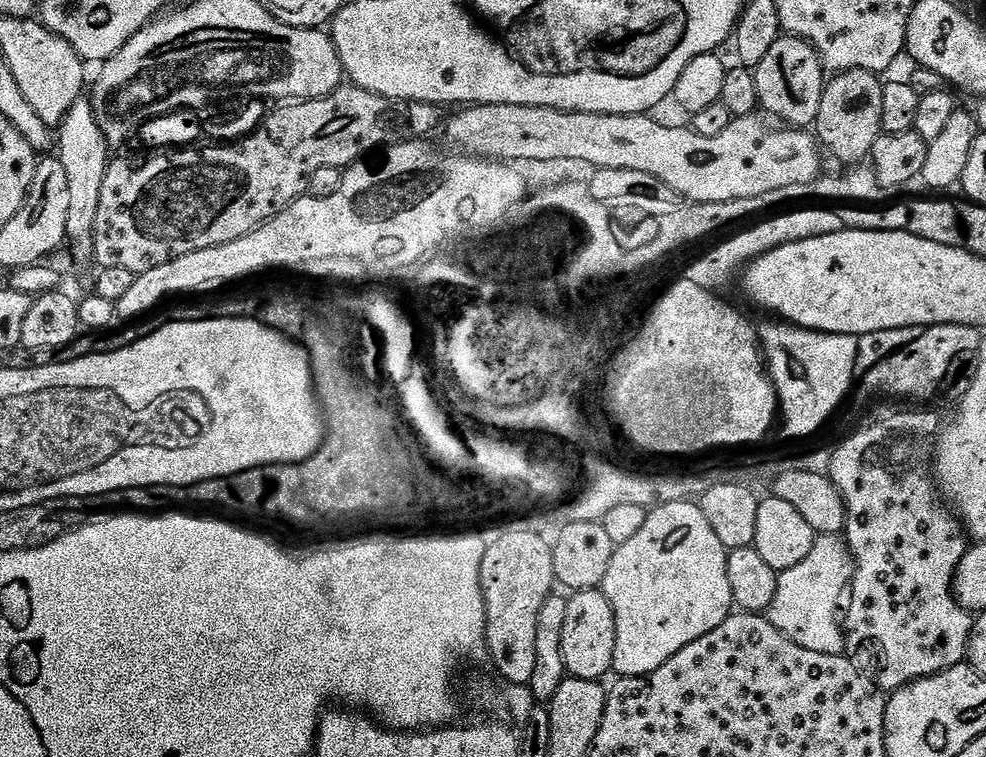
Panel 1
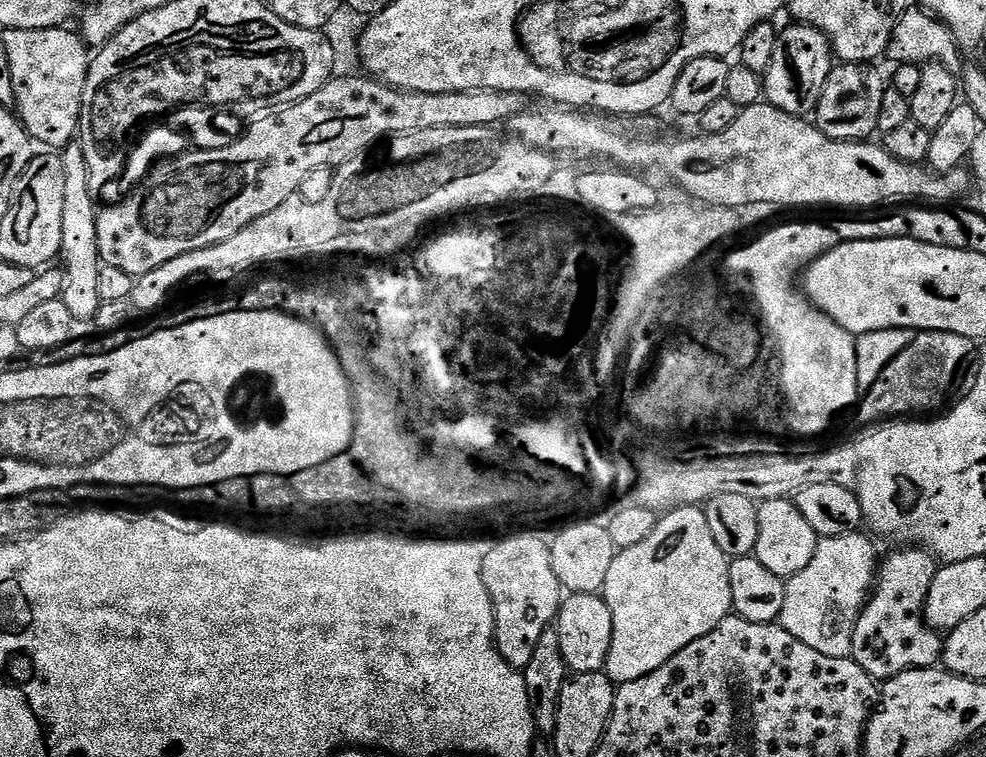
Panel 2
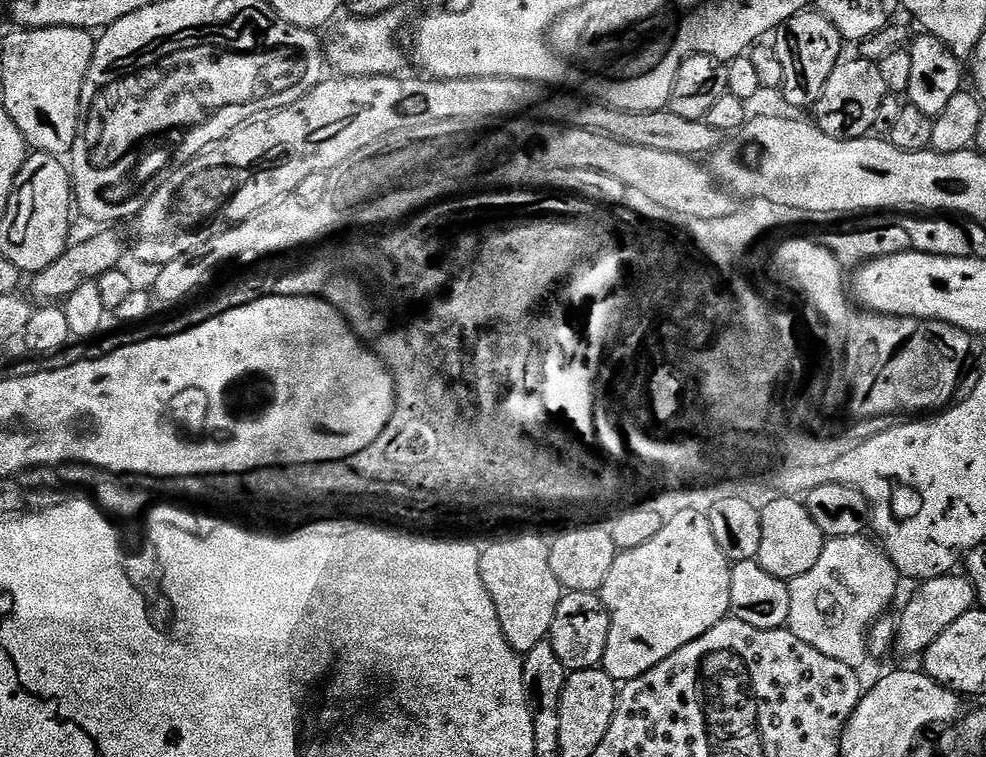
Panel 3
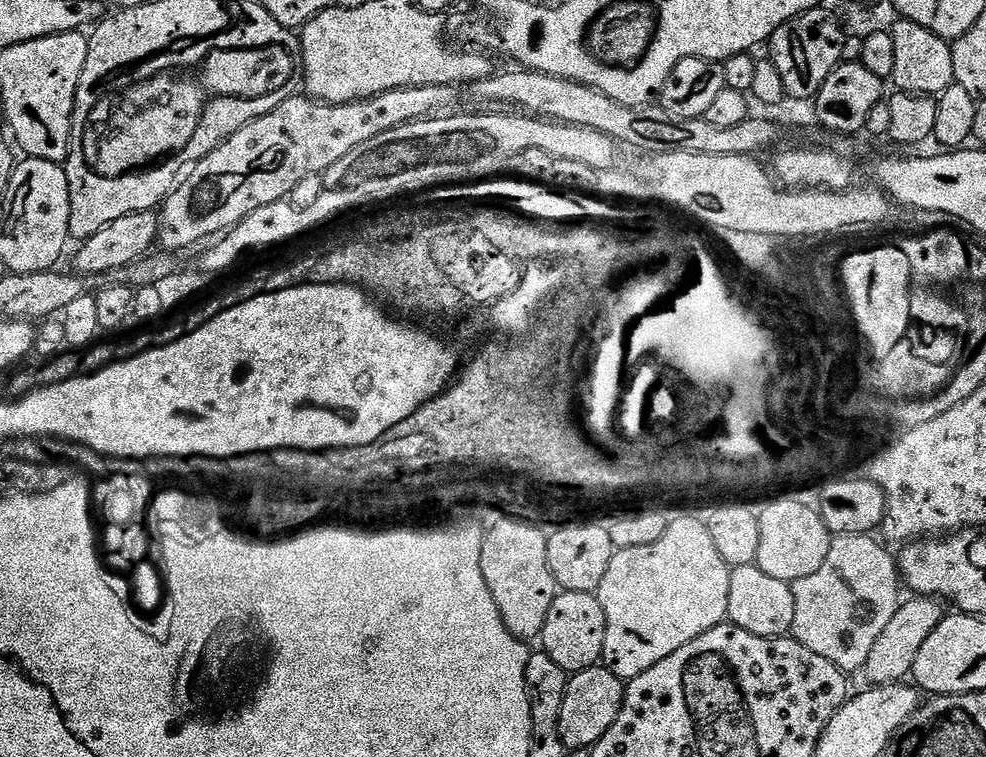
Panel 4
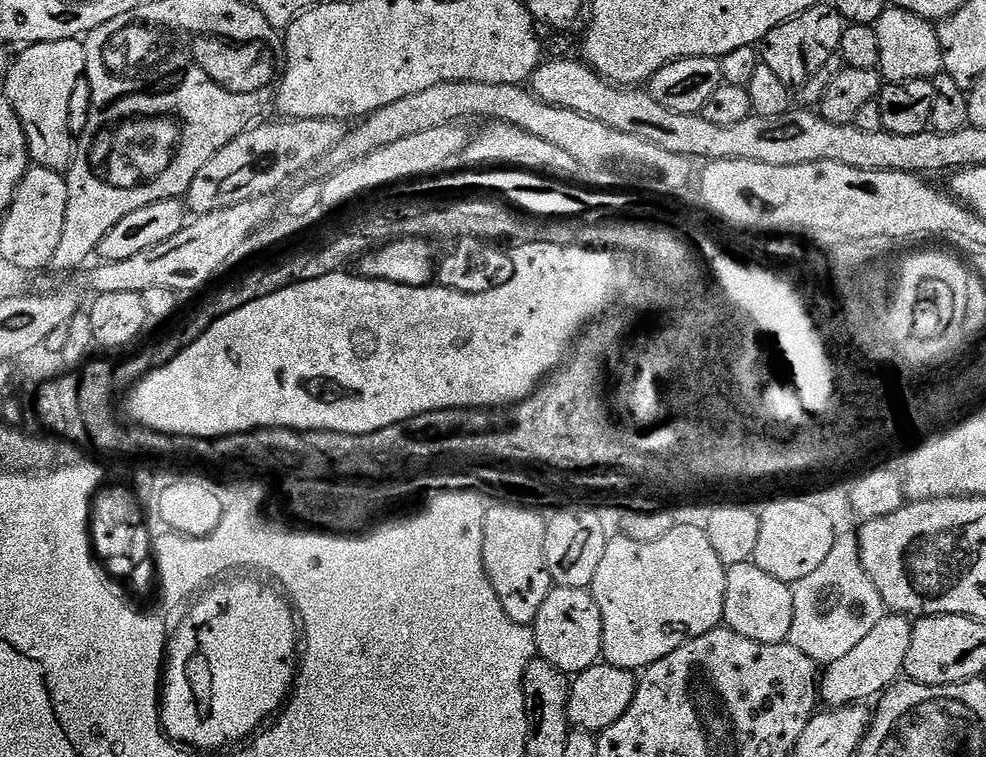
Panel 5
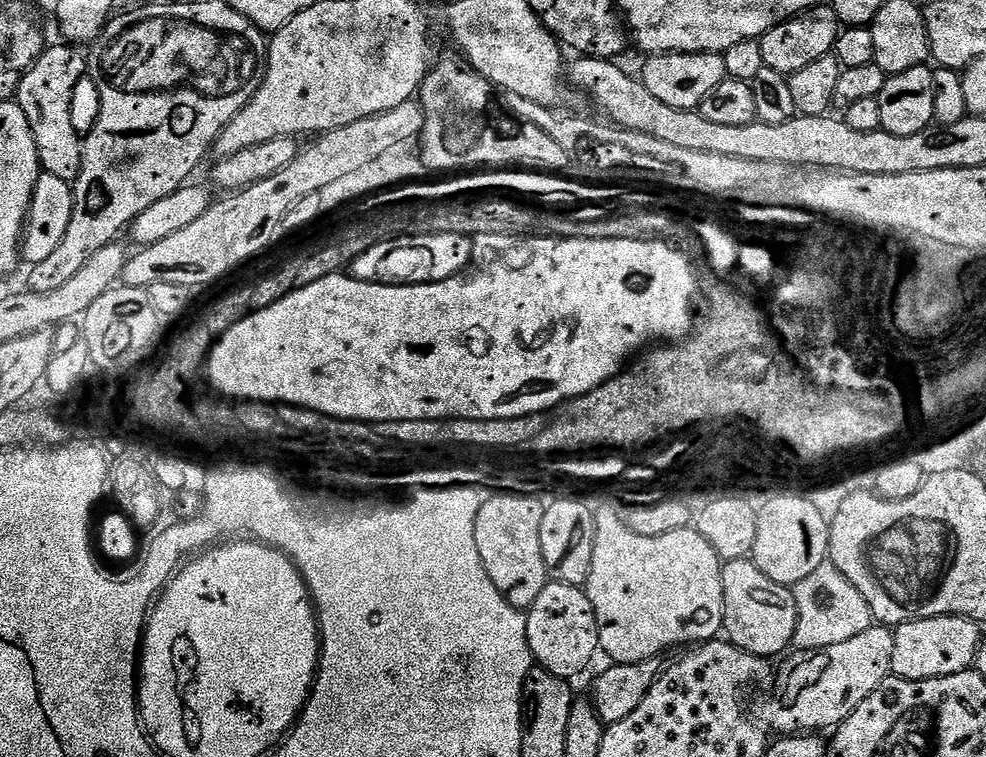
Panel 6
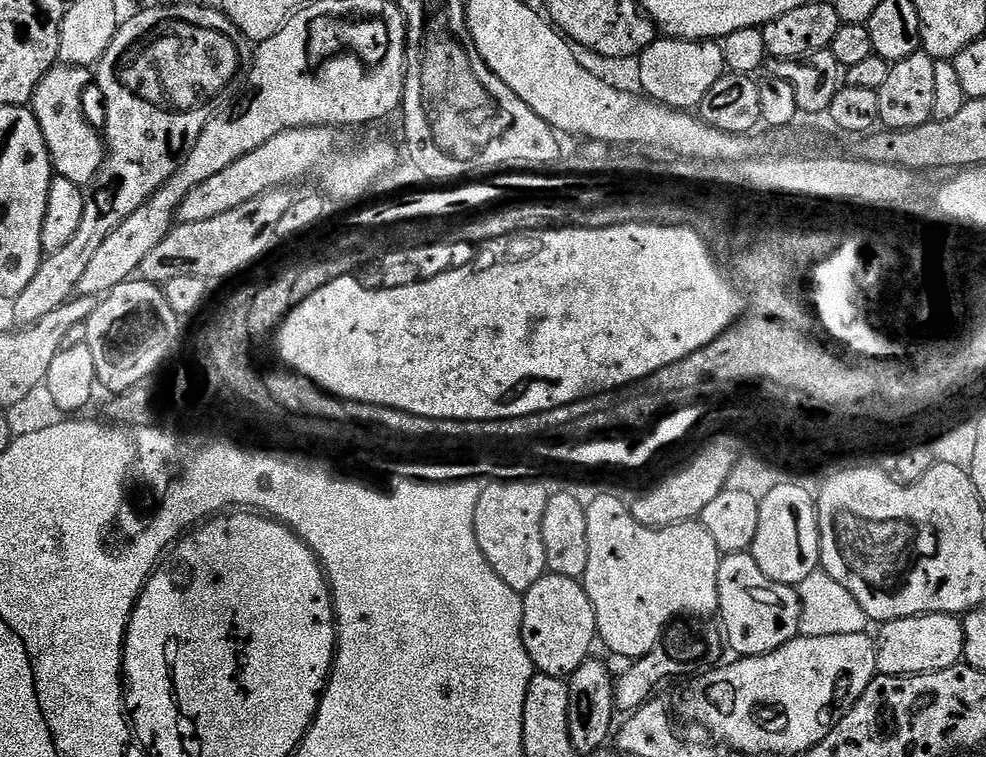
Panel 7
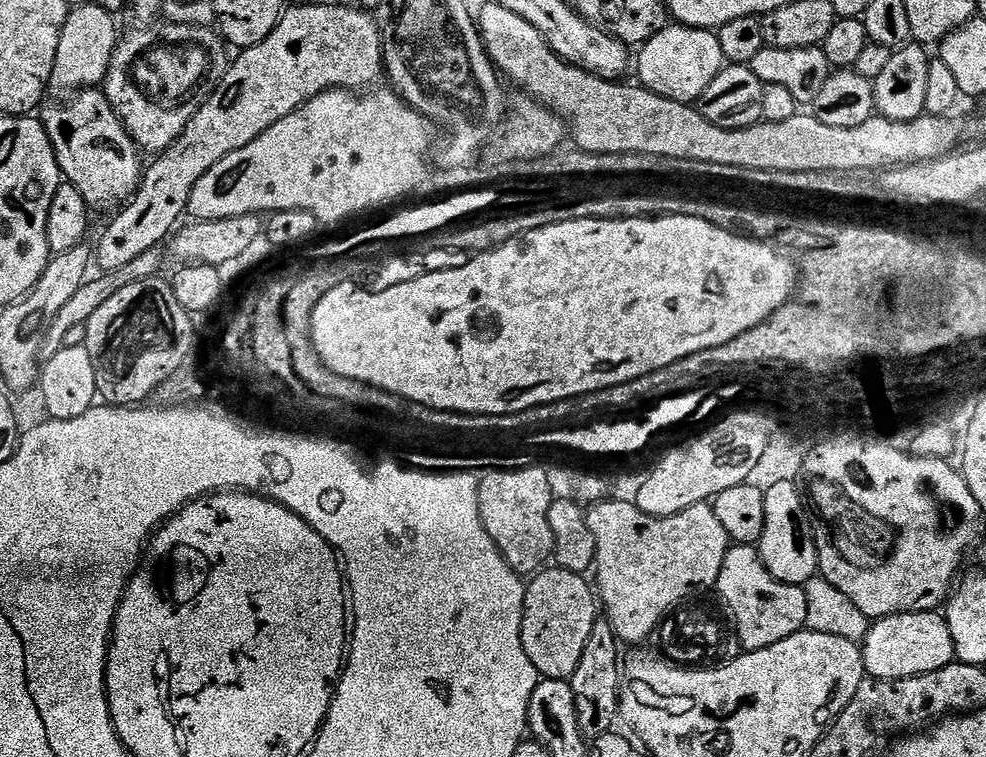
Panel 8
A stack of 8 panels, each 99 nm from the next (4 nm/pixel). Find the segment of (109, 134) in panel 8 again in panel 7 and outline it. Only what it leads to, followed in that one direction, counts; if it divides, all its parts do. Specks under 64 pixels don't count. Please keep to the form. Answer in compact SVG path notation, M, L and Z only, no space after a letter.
M60 64L38 82L30 105L34 118L38 118L42 138L46 140L55 175L70 178L70 182L81 186L87 186L94 174L98 174L106 151L101 133L97 129L95 132L84 117L84 91L93 80L93 73L87 68Z

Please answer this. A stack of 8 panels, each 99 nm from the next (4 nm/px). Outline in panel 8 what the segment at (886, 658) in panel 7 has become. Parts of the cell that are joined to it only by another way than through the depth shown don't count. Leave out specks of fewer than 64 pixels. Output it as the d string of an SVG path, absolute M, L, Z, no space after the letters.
M939 611L903 612L881 616L869 627L862 641L864 671L873 680L905 680L942 670L956 660L950 626Z

